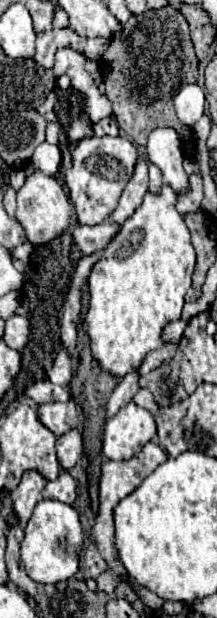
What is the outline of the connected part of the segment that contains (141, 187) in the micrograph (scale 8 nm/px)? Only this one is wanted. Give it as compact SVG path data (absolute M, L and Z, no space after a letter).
M138 160L134 176L126 184L126 188L120 196L120 204L110 214L110 220L122 224L126 218L130 218L130 214L134 214L134 210L142 204L142 198L146 192L148 192L148 166L144 160Z

